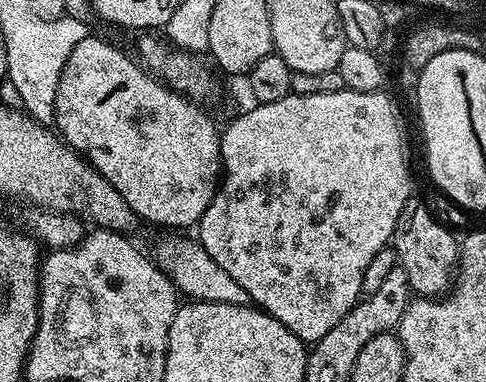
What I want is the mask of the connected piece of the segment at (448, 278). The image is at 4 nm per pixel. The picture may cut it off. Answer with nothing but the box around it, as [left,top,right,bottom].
[392,200,460,298]

